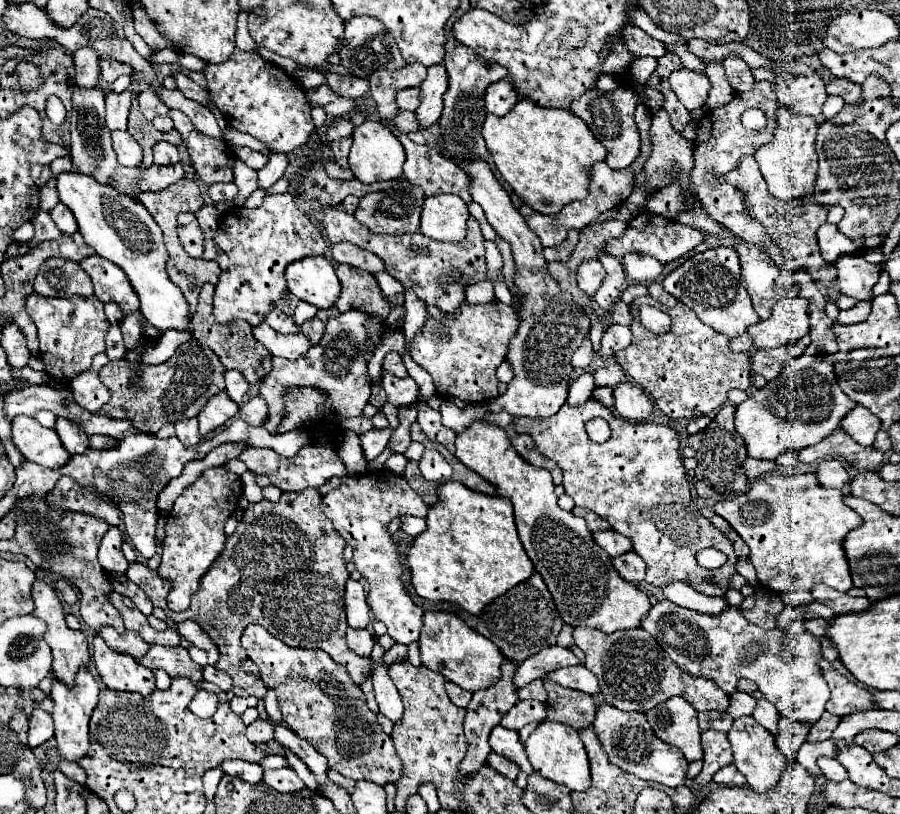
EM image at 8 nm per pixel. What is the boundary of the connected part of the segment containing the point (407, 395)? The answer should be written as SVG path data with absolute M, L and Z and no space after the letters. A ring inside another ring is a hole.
M384 373L382 387L392 405L412 405L418 399L418 385L410 376L398 378Z

